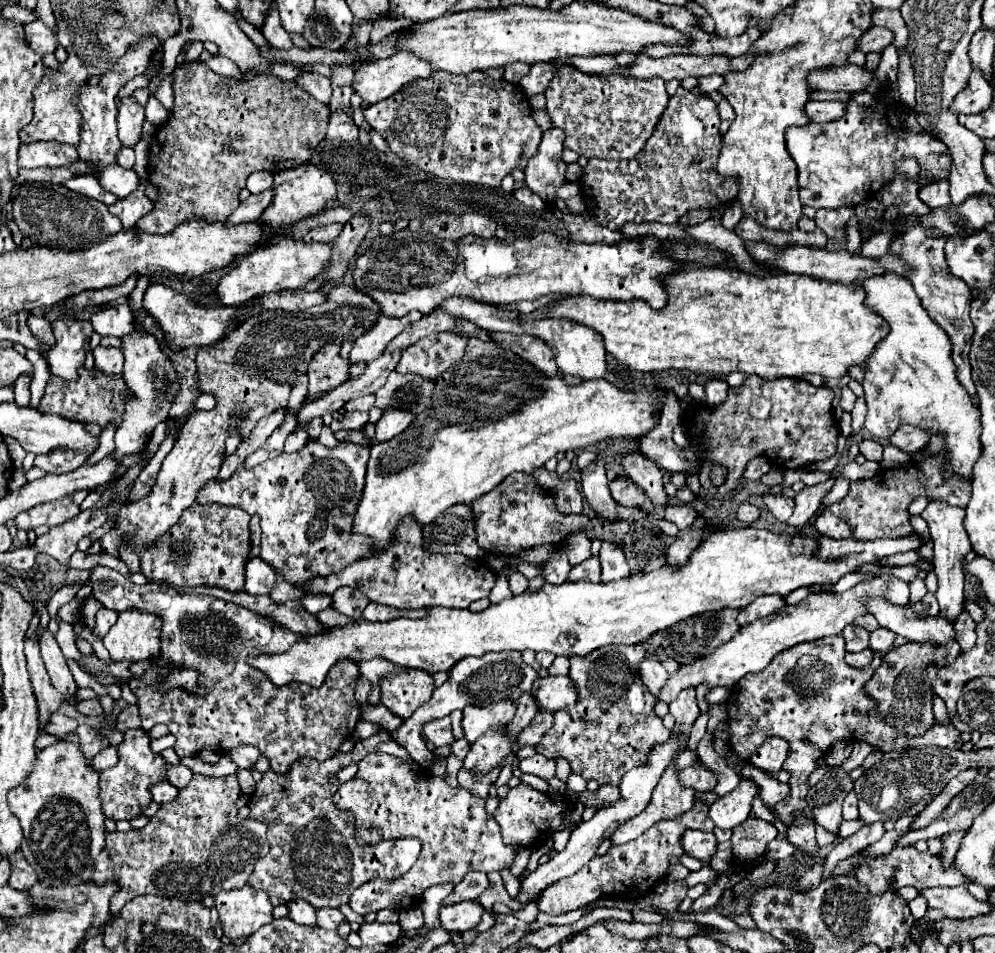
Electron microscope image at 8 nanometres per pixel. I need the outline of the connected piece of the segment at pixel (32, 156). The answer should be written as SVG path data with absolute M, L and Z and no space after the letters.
M36 141L30 145L20 145L18 167L36 169L36 167L62 167L76 163L80 157L74 145L64 145L58 141Z

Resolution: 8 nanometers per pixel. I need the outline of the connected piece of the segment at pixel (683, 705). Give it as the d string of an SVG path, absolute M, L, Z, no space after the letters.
M684 689L670 705L672 705L670 715L676 719L676 725L672 729L672 737L678 737L680 751L684 751L686 739L690 737L690 729L692 729L694 721L700 717L700 709L696 703L696 691Z

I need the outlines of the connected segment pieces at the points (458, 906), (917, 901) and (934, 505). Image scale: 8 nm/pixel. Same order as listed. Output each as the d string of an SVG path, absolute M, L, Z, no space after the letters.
M462 901L440 909L440 923L446 931L468 931L480 923L484 909L478 901Z
M921 895L910 901L908 906L915 919L923 918L928 908L926 899Z
M932 499L928 501L926 509L922 511L922 519L930 527L930 535L934 541L934 573L938 575L938 589L936 599L940 603L940 613L948 619L956 619L962 611L962 589L964 589L964 569L962 569L962 557L972 551L972 545L968 541L968 533L962 525L964 521L964 507L952 507L946 501Z

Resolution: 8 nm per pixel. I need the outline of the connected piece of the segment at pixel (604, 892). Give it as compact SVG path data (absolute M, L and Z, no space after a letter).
M694 793L694 797L696 797L696 805L692 805L688 813L674 817L674 821L658 821L656 825L652 825L652 829L648 829L638 839L612 847L604 857L594 857L592 861L588 861L588 865L584 865L584 869L580 869L576 875L546 887L546 891L538 899L538 909L548 915L562 915L608 897L628 899L632 895L632 899L636 901L644 899L648 893L652 893L654 885L658 885L666 877L670 859L684 855L684 849L680 845L680 837L684 835L684 831L714 829L712 819L708 817L708 805L700 799L702 793Z

